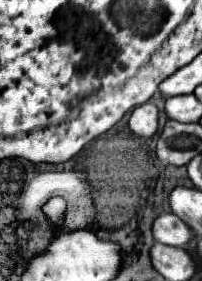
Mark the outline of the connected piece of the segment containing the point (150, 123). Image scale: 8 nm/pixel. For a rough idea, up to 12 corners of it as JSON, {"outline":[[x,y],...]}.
{"outline":[[150,102],[134,108],[128,128],[136,136],[158,130],[158,108]]}

